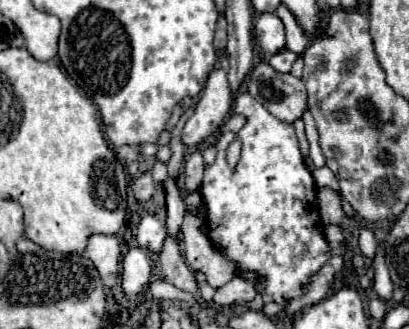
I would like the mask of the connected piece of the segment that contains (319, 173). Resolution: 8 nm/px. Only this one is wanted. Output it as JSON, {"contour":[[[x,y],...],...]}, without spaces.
{"contour":[[[327,167],[323,169],[315,169],[313,171],[313,177],[317,181],[319,187],[331,187],[333,191],[339,191],[339,181],[337,181],[337,175],[333,171],[329,171]]]}

